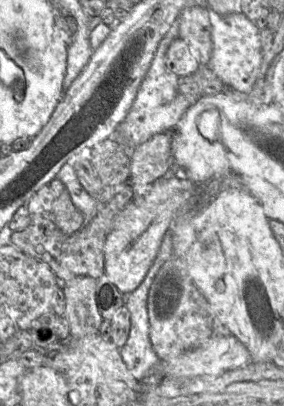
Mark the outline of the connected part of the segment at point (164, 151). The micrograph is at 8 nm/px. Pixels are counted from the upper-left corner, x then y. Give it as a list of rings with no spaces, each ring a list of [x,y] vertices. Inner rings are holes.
[[[173,132],[154,135],[133,147],[130,152],[130,183],[135,190],[145,190],[158,179],[171,174],[175,167],[172,156]]]

